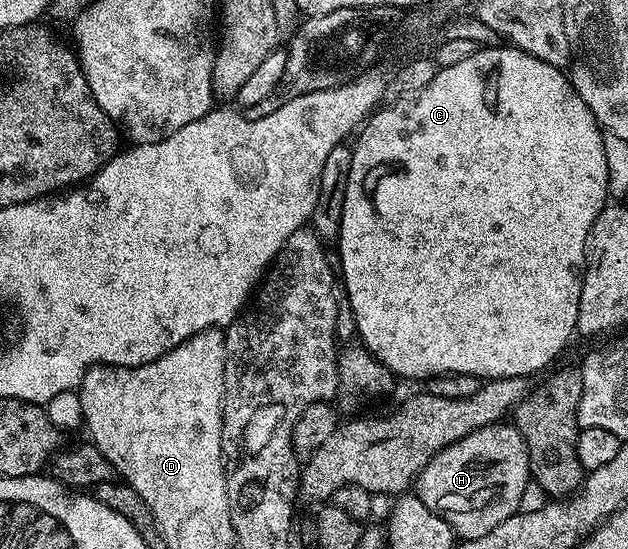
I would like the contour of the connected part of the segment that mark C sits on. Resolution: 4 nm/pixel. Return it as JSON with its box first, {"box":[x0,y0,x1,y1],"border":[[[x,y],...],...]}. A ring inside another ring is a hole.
{"box":[335,44,610,380],"border":[[[498,44],[479,48],[467,60],[459,60],[459,64],[451,64],[438,69],[437,75],[421,91],[412,96],[405,96],[394,106],[386,105],[369,115],[367,121],[360,127],[356,135],[357,143],[352,143],[351,176],[345,178],[345,195],[343,196],[343,216],[341,227],[335,239],[335,249],[342,257],[342,270],[339,275],[340,285],[347,288],[347,296],[351,300],[351,309],[354,312],[357,325],[356,337],[360,345],[373,353],[394,376],[401,378],[437,378],[440,374],[466,374],[469,380],[492,380],[495,378],[529,378],[540,370],[548,371],[554,365],[553,361],[565,350],[565,345],[577,334],[577,321],[579,320],[579,296],[581,295],[581,280],[583,267],[587,257],[589,233],[595,220],[605,211],[610,201],[609,181],[607,180],[607,156],[603,152],[605,134],[595,120],[591,108],[583,104],[583,96],[575,92],[570,75],[560,66],[552,66],[527,52],[518,50],[508,44]]]}

